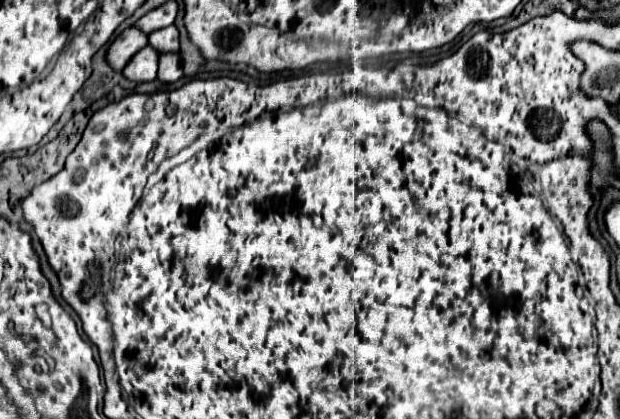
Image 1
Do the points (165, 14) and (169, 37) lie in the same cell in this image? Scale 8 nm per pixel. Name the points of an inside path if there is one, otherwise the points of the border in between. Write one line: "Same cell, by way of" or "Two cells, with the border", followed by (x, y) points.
Two cells, with the border (149, 34), (152, 33), (152, 31), (159, 31), (161, 28), (169, 27), (170, 25), (174, 24)

